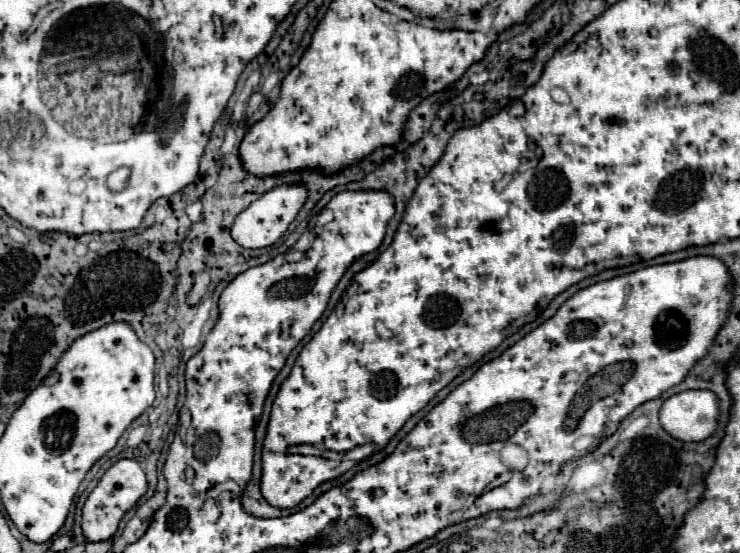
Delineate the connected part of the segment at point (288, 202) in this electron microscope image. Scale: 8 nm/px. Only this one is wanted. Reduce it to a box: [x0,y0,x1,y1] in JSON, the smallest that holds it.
[232,183,308,249]

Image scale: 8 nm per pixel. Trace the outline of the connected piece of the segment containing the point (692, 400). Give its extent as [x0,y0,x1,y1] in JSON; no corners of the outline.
[660,391,720,441]

